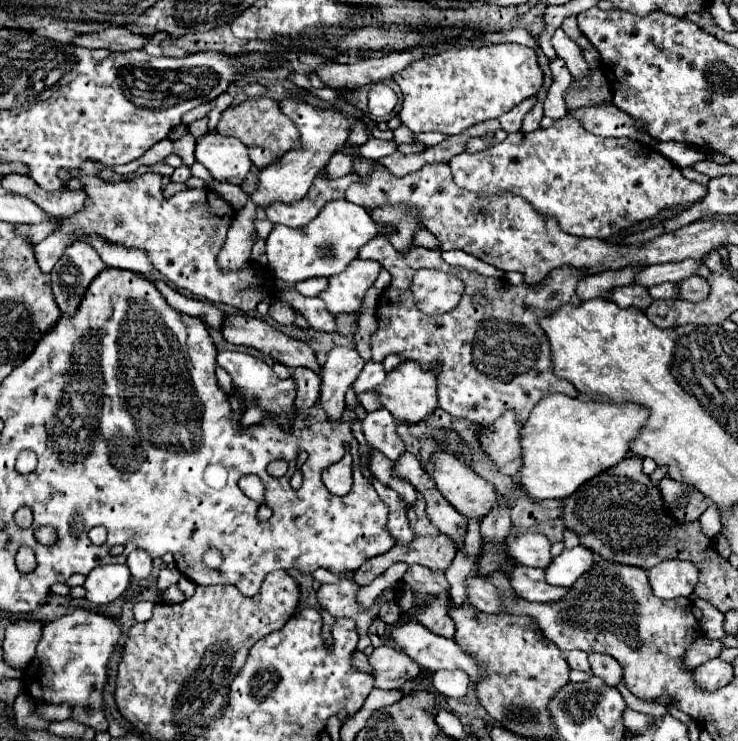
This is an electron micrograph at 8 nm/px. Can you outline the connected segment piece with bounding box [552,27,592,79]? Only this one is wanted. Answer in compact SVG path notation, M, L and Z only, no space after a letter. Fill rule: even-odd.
M558 27L554 31L552 45L554 45L558 57L562 57L566 61L572 77L576 77L576 79L590 79L592 71L590 71L590 67L588 67L588 63L586 63L586 59L582 55L582 51L580 51L580 47L564 33L562 27Z

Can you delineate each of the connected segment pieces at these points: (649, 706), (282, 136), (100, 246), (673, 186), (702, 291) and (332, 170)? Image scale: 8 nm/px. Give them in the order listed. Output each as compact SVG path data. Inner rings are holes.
M620 683L617 689L624 695L624 699L626 699L626 703L628 703L630 709L640 711L640 713L646 713L646 715L652 715L652 717L668 715L668 707L666 707L666 705L660 705L660 703L656 703L656 701L642 701L642 699L638 699L623 683Z
M254 97L246 99L244 103L236 105L234 109L226 109L220 117L220 123L216 127L220 135L232 135L238 137L248 149L250 149L250 159L258 169L272 164L284 151L292 149L294 143L298 141L298 131L294 123L282 115L278 103L270 97Z
M98 233L82 235L80 241L96 247L100 259L104 259L104 263L108 267L130 269L130 271L136 271L136 273L150 273L154 269L154 265L150 263L148 253L142 251L142 249L134 249L134 247L124 247L120 243L112 243L112 241L104 239Z
M562 117L550 129L536 129L532 133L510 133L502 143L496 143L478 153L458 153L450 161L454 182L461 188L477 193L500 193L510 191L524 197L538 213L554 217L562 231L580 235L608 239L644 219L652 219L660 209L696 203L706 195L706 187L698 181L690 181L682 171L668 161L656 149L636 143L632 139L608 139L588 133L576 119Z
M698 275L680 281L678 287L680 287L680 299L686 301L704 301L710 293L710 283Z
M334 153L328 165L322 169L330 179L338 179L342 175L352 173L352 155L346 153Z

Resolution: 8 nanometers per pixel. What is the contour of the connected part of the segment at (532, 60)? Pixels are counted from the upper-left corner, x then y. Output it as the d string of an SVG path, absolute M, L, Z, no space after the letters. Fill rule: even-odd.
M502 43L492 47L462 47L456 51L442 51L440 55L430 55L428 59L420 59L406 67L394 79L404 95L404 103L400 109L400 121L410 131L438 131L444 135L458 135L464 129L500 117L502 113L510 111L514 105L524 101L526 97L536 95L544 85L544 71L536 63L536 53L530 47L518 43Z

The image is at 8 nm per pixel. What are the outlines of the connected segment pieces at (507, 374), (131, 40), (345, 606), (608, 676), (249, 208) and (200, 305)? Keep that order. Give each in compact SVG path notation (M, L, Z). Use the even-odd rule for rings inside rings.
M376 235L368 245L364 245L358 257L382 263L392 275L390 287L378 299L378 331L372 335L372 359L382 361L386 355L394 353L404 359L420 361L422 365L440 361L442 373L438 377L438 401L450 415L480 425L492 425L504 411L514 409L518 421L524 423L534 405L546 395L578 395L572 383L550 373L552 353L538 319L550 315L552 309L564 303L580 303L576 285L586 275L582 269L562 265L550 271L542 283L510 285L502 279L484 277L462 267L450 267L442 259L440 247L414 247L404 257L388 243L388 239L384 239L384 235ZM418 269L448 271L464 283L462 299L450 313L430 317L418 309L410 289L412 277Z
M114 25L100 33L76 35L74 45L90 47L90 49L108 49L108 51L128 51L128 49L144 49L148 43L148 35L136 35L124 25Z
M344 579L344 581L338 581L334 585L322 585L316 591L316 599L318 599L320 607L324 611L328 611L330 615L348 617L356 623L358 637L360 637L358 639L358 649L364 651L370 645L370 637L368 637L370 625L378 619L380 607L384 603L396 603L398 585L384 589L370 609L366 609L364 605L360 605L356 601L356 595L358 595L360 589L362 589L362 585L358 585L354 579Z
M590 653L588 661L590 661L590 667L592 667L592 675L598 675L612 685L620 683L622 671L620 671L620 663L614 657L602 655L602 653Z
M248 201L232 221L228 229L226 243L218 255L218 267L224 273L240 271L250 263L250 249L252 249L252 235L254 235L254 215L256 205Z
M156 281L156 287L158 291L166 297L166 301L182 311L182 313L188 313L188 315L194 315L194 317L200 317L208 327L220 331L222 325L224 325L224 319L226 319L226 313L220 311L214 303L208 303L208 301L200 301L200 299L188 299L184 295L180 295L178 291L170 289L164 281Z

